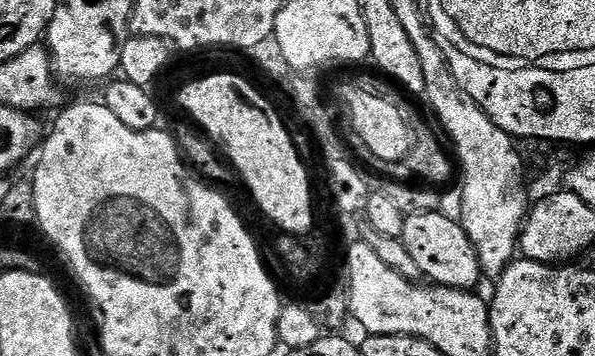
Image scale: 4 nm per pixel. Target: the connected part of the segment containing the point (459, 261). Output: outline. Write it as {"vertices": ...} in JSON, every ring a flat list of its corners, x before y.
{"vertices":[[443,211,412,212,403,222,403,246,413,255,428,282,444,289,474,290,481,278,477,251,462,224,454,216,445,214]]}

